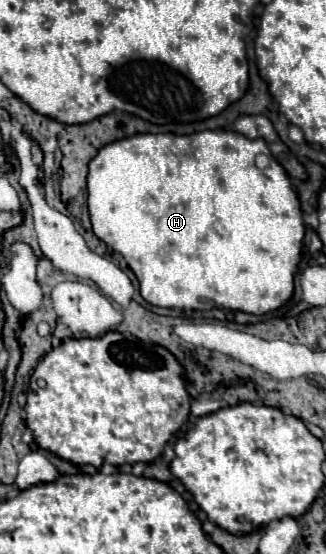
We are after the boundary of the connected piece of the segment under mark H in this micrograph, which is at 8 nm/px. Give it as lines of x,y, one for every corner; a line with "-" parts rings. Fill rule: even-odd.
204,130
196,134
136,134
124,140
116,140
112,144
102,146
102,150
88,164
88,210
94,234
104,240
114,252
120,252
132,272
138,278
140,294
152,306
162,308
180,308
180,310
210,310
210,308
228,308
242,310
250,314
266,314
280,308
290,300
294,292
294,274
300,262
304,224
300,214
300,202
292,184
286,176
286,170
270,158
270,164
260,170
254,164
258,154
268,154
266,142
262,138
250,140
232,130

